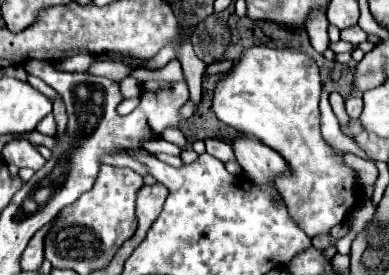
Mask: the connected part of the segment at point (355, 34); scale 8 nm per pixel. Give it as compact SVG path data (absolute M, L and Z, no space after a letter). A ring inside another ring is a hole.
M356 24L356 26L350 26L350 28L342 30L340 38L342 38L342 40L346 40L346 42L352 42L354 46L358 46L358 44L360 44L360 42L364 42L368 36L366 36L366 32Z

